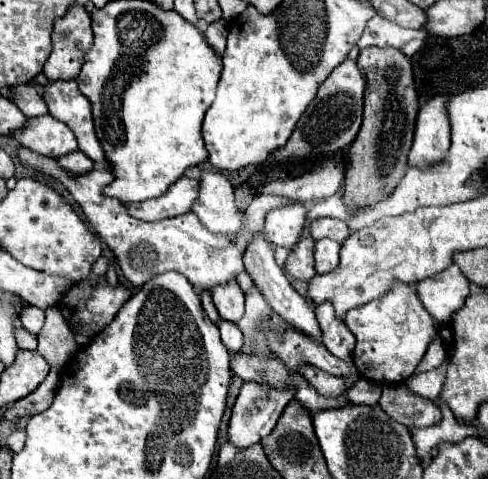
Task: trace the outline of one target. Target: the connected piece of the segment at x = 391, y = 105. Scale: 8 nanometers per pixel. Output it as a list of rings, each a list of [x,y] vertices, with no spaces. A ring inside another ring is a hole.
[[[364,48],[358,56],[358,68],[366,78],[366,92],[364,92],[364,122],[362,128],[352,142],[348,156],[350,166],[346,170],[346,182],[344,182],[344,198],[346,206],[354,210],[354,206],[372,206],[374,202],[382,202],[382,198],[388,198],[394,192],[394,186],[402,180],[406,168],[408,168],[408,152],[414,138],[414,126],[416,126],[416,114],[418,114],[418,94],[414,88],[414,76],[412,76],[412,64],[410,60],[396,48]]]

